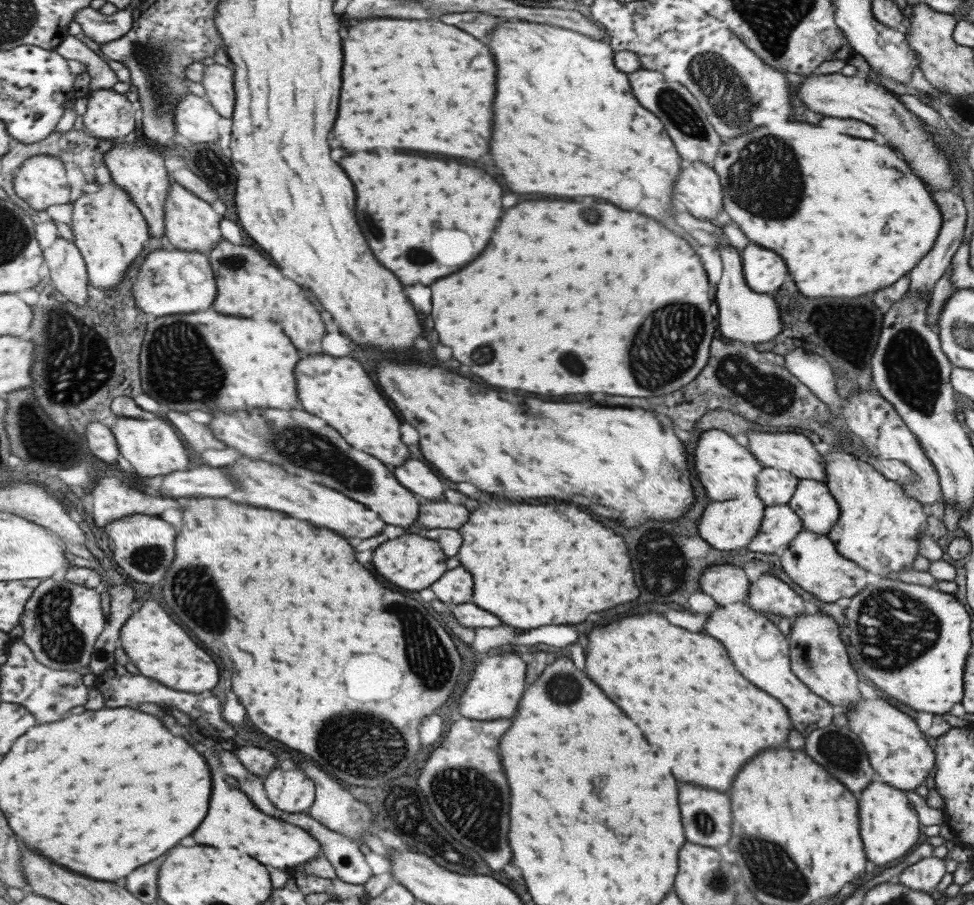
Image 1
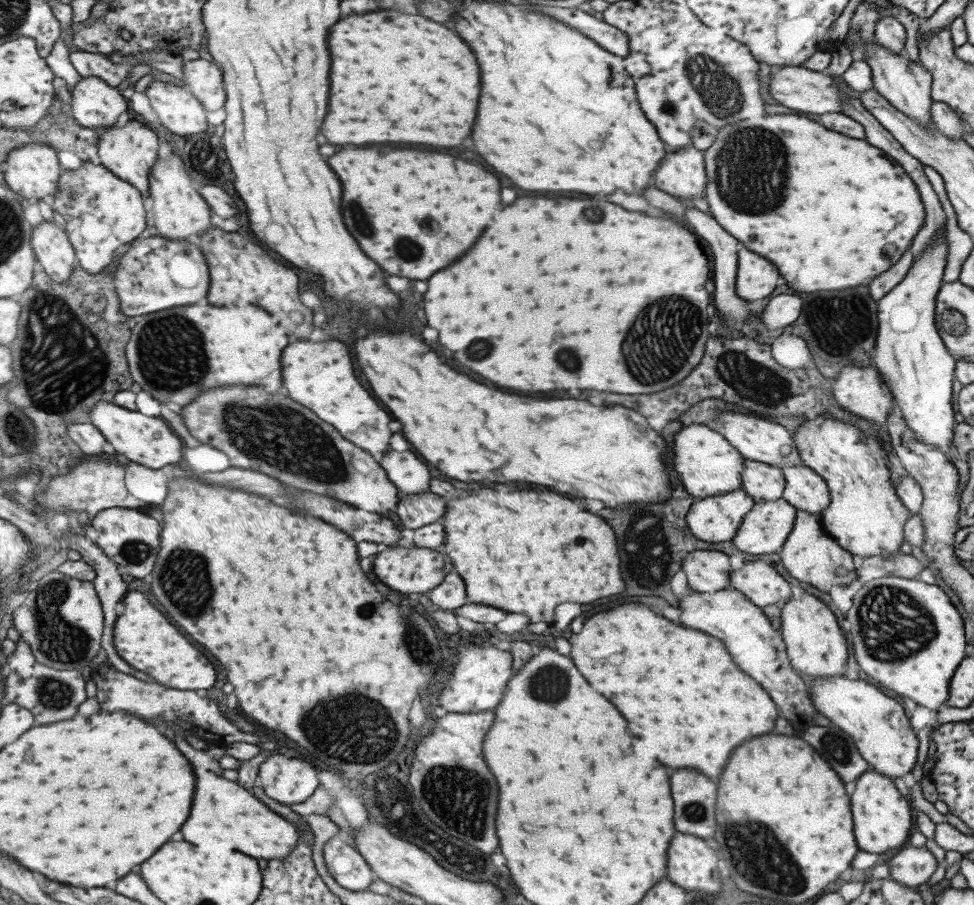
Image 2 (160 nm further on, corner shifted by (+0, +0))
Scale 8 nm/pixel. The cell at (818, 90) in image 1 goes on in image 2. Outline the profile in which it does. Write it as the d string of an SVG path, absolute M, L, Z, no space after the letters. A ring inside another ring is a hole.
M799 65L774 68L771 71L767 80L767 92L777 104L783 104L785 108L816 115L828 112L839 113L842 104L846 101L844 94L838 90L836 80L823 71L815 72Z

